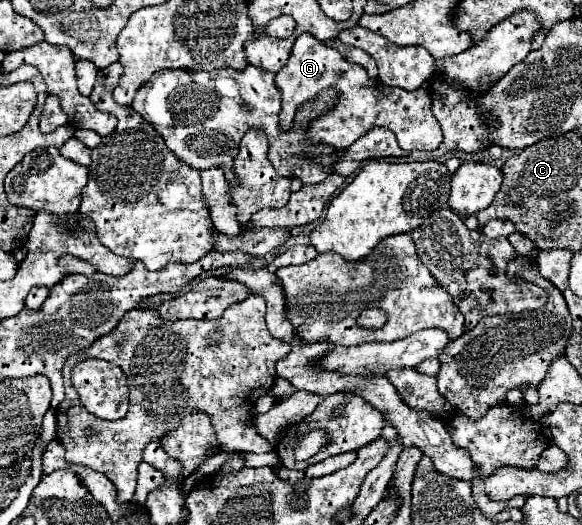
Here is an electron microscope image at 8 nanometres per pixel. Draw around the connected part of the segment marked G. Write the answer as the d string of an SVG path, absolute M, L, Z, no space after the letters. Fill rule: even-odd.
M299 35L295 41L287 65L277 73L275 85L281 91L283 109L279 113L279 125L285 129L293 127L295 113L309 99L315 99L321 91L331 87L339 89L339 99L335 111L327 111L313 119L307 127L307 135L313 143L323 143L335 149L347 149L353 139L359 139L373 125L391 129L397 135L401 149L421 149L433 151L441 143L441 127L431 113L431 95L425 89L405 91L399 87L387 87L379 79L369 79L361 65L349 63L337 49L327 47L313 35Z

